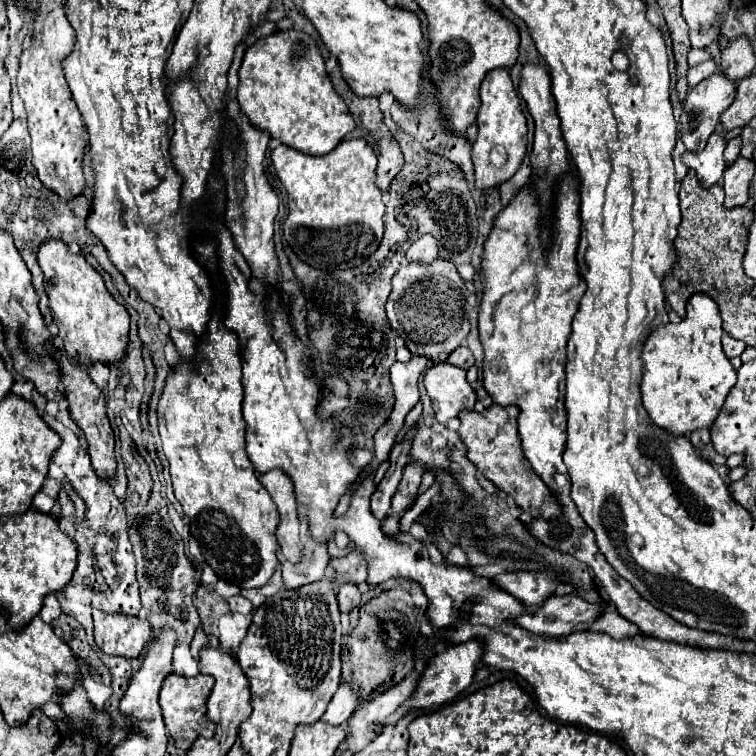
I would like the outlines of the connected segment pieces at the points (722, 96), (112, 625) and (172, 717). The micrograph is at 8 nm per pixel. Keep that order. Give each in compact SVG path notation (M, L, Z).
M715 72L713 76L709 76L707 80L703 80L703 84L697 84L695 88L689 90L691 96L687 94L685 102L683 102L683 114L681 114L681 140L687 146L687 150L703 150L707 144L707 138L715 132L717 124L719 124L719 116L721 112L733 102L735 92L737 92L737 84L733 80L729 80L723 72Z
M93 612L95 642L105 654L135 658L151 638L151 624L137 616Z
M171 672L165 678L163 688L161 688L161 696L159 696L159 704L161 704L161 710L163 710L165 726L167 726L167 730L171 734L171 738L175 740L177 748L189 750L199 734L203 734L205 738L213 736L213 724L205 716L205 702L207 702L207 698L211 694L211 688L213 688L213 678L203 676L203 674L187 678L187 676Z

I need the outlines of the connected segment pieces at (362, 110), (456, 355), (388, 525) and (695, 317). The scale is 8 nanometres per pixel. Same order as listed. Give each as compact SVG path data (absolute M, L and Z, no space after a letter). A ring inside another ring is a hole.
M339 64L331 70L329 78L331 78L333 86L335 86L335 92L345 100L345 104L349 106L349 110L351 110L355 122L357 122L357 128L355 128L351 134L347 134L343 140L365 138L365 140L375 148L377 158L379 158L379 166L377 166L377 186L385 192L385 190L389 188L391 180L397 176L397 172L399 172L401 166L403 166L403 152L401 152L401 146L395 142L393 134L389 132L389 128L383 124L383 114L381 114L381 110L379 110L379 100L377 100L377 98L359 98L359 96L355 96L355 92L353 92L353 90L347 86L347 82L343 80Z
M459 346L459 348L447 358L447 362L451 362L451 364L455 364L455 366L461 366L461 368L469 370L469 368L475 364L475 358L473 358L473 354L471 354L471 350L469 350L467 346Z
M393 514L387 516L382 522L382 530L388 537L393 537L399 532L400 519L402 514Z
M697 292L687 302L687 314L679 324L659 326L643 346L643 406L651 420L671 434L685 436L695 428L709 428L737 374L721 350L721 314L715 300Z

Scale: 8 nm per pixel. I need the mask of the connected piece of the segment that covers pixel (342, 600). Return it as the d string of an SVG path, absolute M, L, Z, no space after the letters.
M353 582L341 584L339 594L337 594L337 600L339 600L339 608L345 610L345 612L349 612L349 610L353 610L355 606L359 606L359 602L361 602L361 592L359 592L357 584L353 584Z

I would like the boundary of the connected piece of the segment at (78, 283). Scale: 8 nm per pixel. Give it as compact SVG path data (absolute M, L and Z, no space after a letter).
M45 240L39 246L37 260L45 274L43 288L49 296L53 322L59 328L57 336L63 342L67 356L83 360L87 366L95 360L109 364L121 360L129 334L129 314L125 306L107 292L103 276L85 260L81 252L73 254L61 240Z

